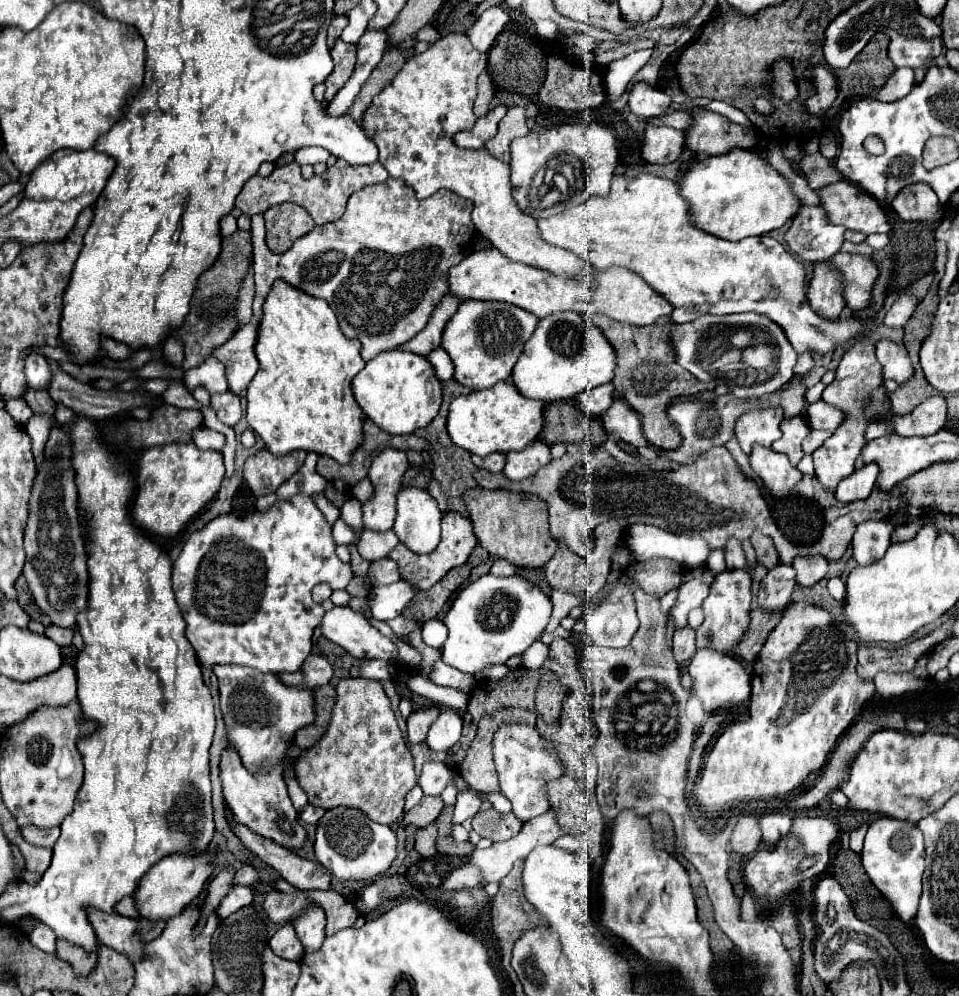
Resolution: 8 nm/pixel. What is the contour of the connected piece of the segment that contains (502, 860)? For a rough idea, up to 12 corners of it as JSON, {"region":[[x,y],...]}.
{"region":[[554,811],[522,825],[520,833],[476,849],[468,865],[482,885],[500,883],[534,847],[566,835]]}

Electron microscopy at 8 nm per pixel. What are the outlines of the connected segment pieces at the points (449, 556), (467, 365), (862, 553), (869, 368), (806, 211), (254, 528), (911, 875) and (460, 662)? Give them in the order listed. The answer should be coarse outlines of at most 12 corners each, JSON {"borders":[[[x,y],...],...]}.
{"borders":[[[442,517],[442,539],[418,555],[398,545],[390,559],[420,589],[464,565],[476,547],[472,521]],[[462,301],[442,349],[470,389],[506,381],[538,319]],[[890,521],[858,525],[852,549],[858,565],[870,565],[890,547]],[[868,337],[844,351],[822,399],[844,413],[812,453],[834,491],[854,471],[864,429],[890,411]],[[804,205],[786,233],[804,261],[828,261],[844,243],[820,207]],[[312,497],[192,533],[172,587],[198,661],[300,671],[346,589]],[[880,817],[862,865],[902,921],[918,911],[924,839]],[[482,575],[444,617],[442,661],[472,677],[522,655],[552,603]]]}

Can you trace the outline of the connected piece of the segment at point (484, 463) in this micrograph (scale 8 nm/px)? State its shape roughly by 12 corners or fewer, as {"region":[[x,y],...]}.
{"region":[[490,453],[486,457],[472,455],[476,467],[500,473],[506,463],[504,453]]}

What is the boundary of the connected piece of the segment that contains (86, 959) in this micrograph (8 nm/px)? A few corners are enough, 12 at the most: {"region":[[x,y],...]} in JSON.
{"region":[[56,941],[56,957],[68,963],[80,977],[96,967],[96,953],[78,945]]}

